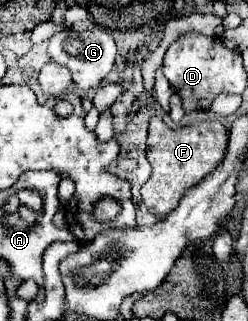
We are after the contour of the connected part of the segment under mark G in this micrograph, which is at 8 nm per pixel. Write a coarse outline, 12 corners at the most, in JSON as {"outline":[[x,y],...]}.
{"outline":[[104,28],[64,30],[48,52],[74,84],[98,88],[112,70],[116,44]]}

